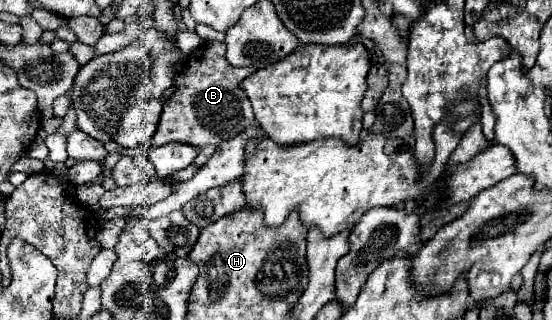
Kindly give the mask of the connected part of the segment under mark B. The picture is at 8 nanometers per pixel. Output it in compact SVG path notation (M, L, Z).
M202 43L186 57L184 71L178 77L178 91L164 105L158 131L152 137L152 145L166 143L186 143L192 147L218 147L222 141L228 141L240 131L246 131L248 125L256 123L252 107L240 83L252 75L254 67L232 67L226 61L224 43Z

